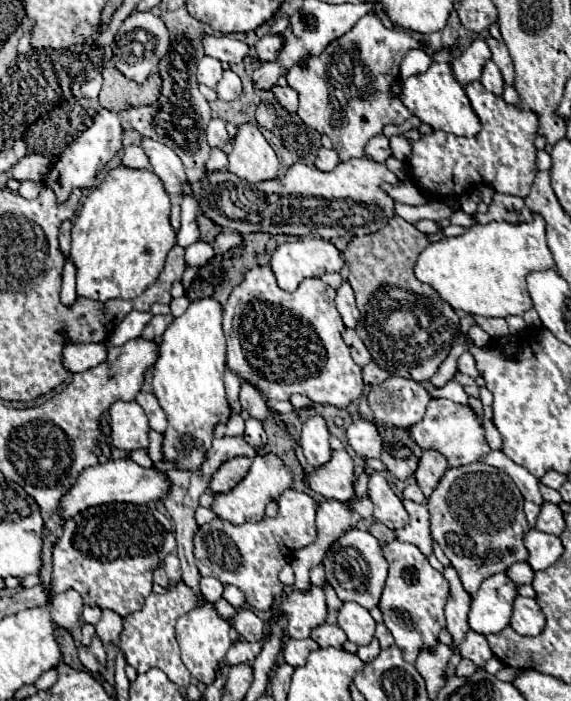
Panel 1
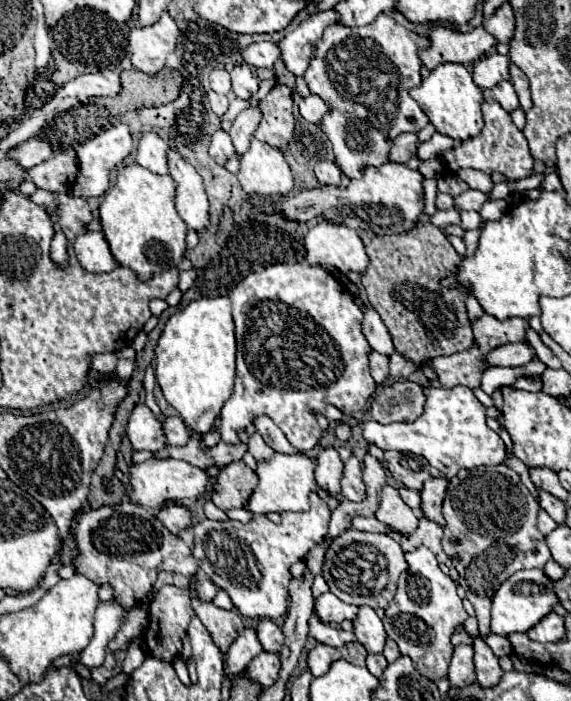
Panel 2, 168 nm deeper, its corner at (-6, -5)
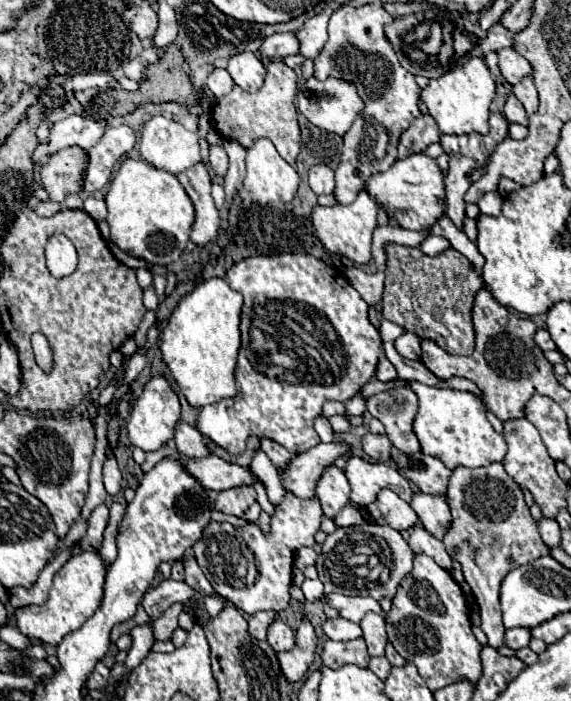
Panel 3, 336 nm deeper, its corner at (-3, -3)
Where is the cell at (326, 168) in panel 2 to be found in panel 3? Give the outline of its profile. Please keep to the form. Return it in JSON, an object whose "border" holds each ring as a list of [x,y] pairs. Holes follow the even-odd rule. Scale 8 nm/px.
{"border":[[[316,165],[308,171],[308,183],[316,195],[330,195],[334,189],[334,171],[330,167]]]}

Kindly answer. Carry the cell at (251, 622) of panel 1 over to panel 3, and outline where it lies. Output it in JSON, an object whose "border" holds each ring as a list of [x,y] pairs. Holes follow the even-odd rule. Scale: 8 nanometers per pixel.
{"border":[[[278,619],[268,629],[268,643],[274,651],[292,651],[294,649],[294,635],[296,635],[294,629]]]}

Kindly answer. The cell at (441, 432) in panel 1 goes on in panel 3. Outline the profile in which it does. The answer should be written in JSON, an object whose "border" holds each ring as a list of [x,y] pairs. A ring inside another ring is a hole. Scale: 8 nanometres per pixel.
{"border":[[[410,381],[410,389],[418,393],[420,407],[414,419],[414,431],[426,455],[438,457],[448,469],[482,467],[504,459],[506,443],[502,435],[496,433],[488,423],[486,407],[480,399],[476,399],[476,395],[466,391],[428,387],[416,381]]]}

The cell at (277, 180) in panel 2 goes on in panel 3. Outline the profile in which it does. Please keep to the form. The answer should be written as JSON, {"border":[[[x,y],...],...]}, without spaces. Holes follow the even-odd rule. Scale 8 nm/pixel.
{"border":[[[258,139],[246,151],[246,169],[248,173],[244,179],[244,189],[252,195],[254,203],[268,205],[268,203],[288,203],[294,199],[300,185],[300,175],[280,157],[270,139]]]}

